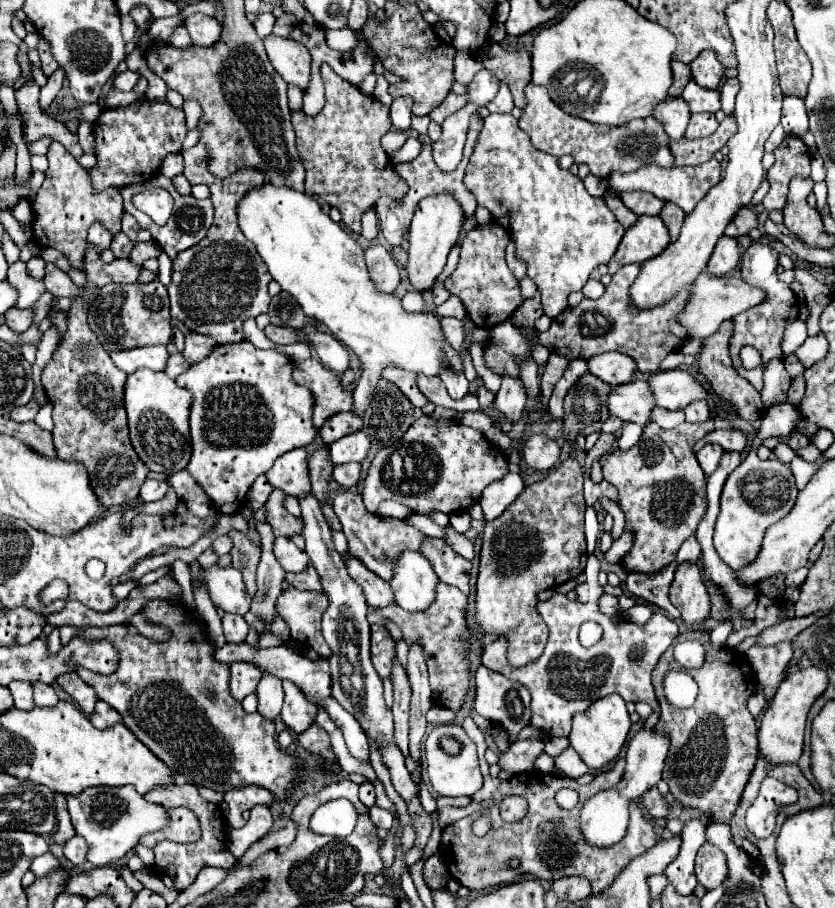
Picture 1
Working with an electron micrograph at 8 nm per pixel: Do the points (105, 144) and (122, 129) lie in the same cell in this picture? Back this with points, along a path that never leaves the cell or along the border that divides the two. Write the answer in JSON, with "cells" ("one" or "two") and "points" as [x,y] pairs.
{"cells":"one","points":[[112,149]]}

